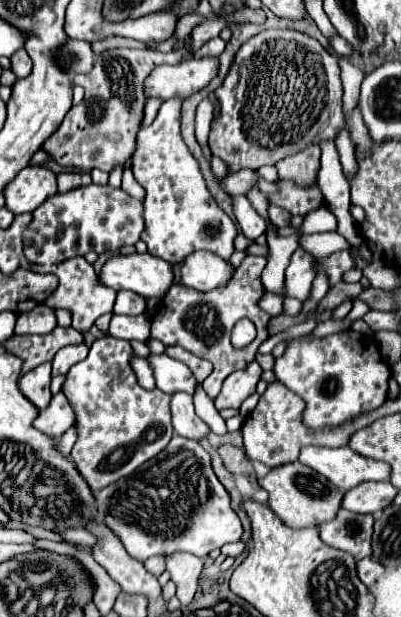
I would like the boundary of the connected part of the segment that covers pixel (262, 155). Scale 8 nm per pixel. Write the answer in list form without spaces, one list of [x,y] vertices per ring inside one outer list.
[[[265,30],[247,40],[215,96],[221,100],[227,126],[211,130],[209,146],[213,156],[227,164],[227,174],[277,164],[319,140],[335,142],[345,126],[337,58],[315,38],[297,30]]]

